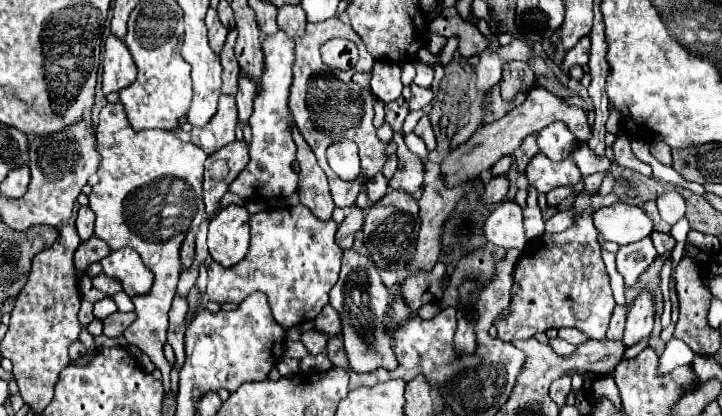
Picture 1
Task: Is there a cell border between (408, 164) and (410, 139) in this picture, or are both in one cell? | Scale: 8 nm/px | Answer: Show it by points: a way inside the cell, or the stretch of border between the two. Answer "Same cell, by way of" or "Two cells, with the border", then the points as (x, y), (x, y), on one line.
Two cells, with the border (404, 138), (407, 148), (411, 152), (414, 152), (416, 155), (422, 157), (422, 159), (425, 161)

